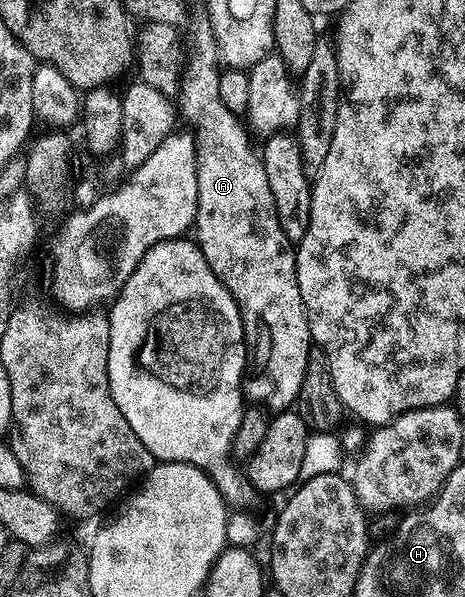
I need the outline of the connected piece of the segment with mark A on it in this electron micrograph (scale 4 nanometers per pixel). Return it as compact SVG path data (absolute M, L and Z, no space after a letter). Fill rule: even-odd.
M204 36L195 42L195 47L191 51L187 50L185 61L179 79L179 92L177 95L177 110L183 118L188 122L190 133L195 139L195 171L197 172L197 216L193 227L193 238L197 243L199 250L205 256L205 260L209 264L209 268L213 268L213 272L217 276L217 280L221 280L221 284L225 284L225 288L233 296L233 300L239 309L241 324L243 325L243 339L247 342L247 368L243 379L243 396L248 403L258 404L260 407L266 408L271 412L282 412L296 405L299 393L301 392L301 380L305 380L305 368L307 367L307 357L313 348L311 333L309 332L309 324L307 323L307 313L303 307L301 300L301 288L297 284L297 272L295 271L295 250L293 243L285 236L285 232L281 232L281 224L277 220L277 208L273 204L273 192L269 192L269 179L265 177L265 168L263 167L263 159L251 147L249 139L249 130L241 121L240 115L229 112L229 108L225 108L225 104L221 104L221 95L217 89L217 80L221 69L221 59L213 45L210 37Z

